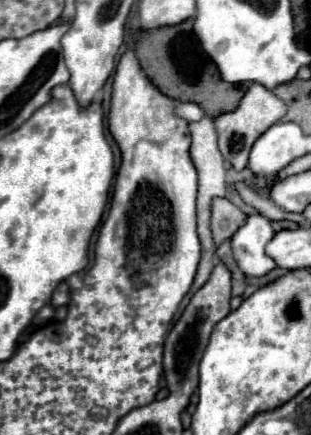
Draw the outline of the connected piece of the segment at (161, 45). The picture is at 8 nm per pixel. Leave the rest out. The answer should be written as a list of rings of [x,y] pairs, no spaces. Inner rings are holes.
[[[190,17],[178,25],[162,25],[146,31],[134,29],[132,45],[146,77],[162,95],[176,101],[192,101],[200,105],[210,117],[216,119],[222,113],[234,111],[242,101],[246,89],[242,85],[222,81],[218,67],[202,51],[202,45],[198,43],[198,37],[192,31],[192,23],[194,19]]]

